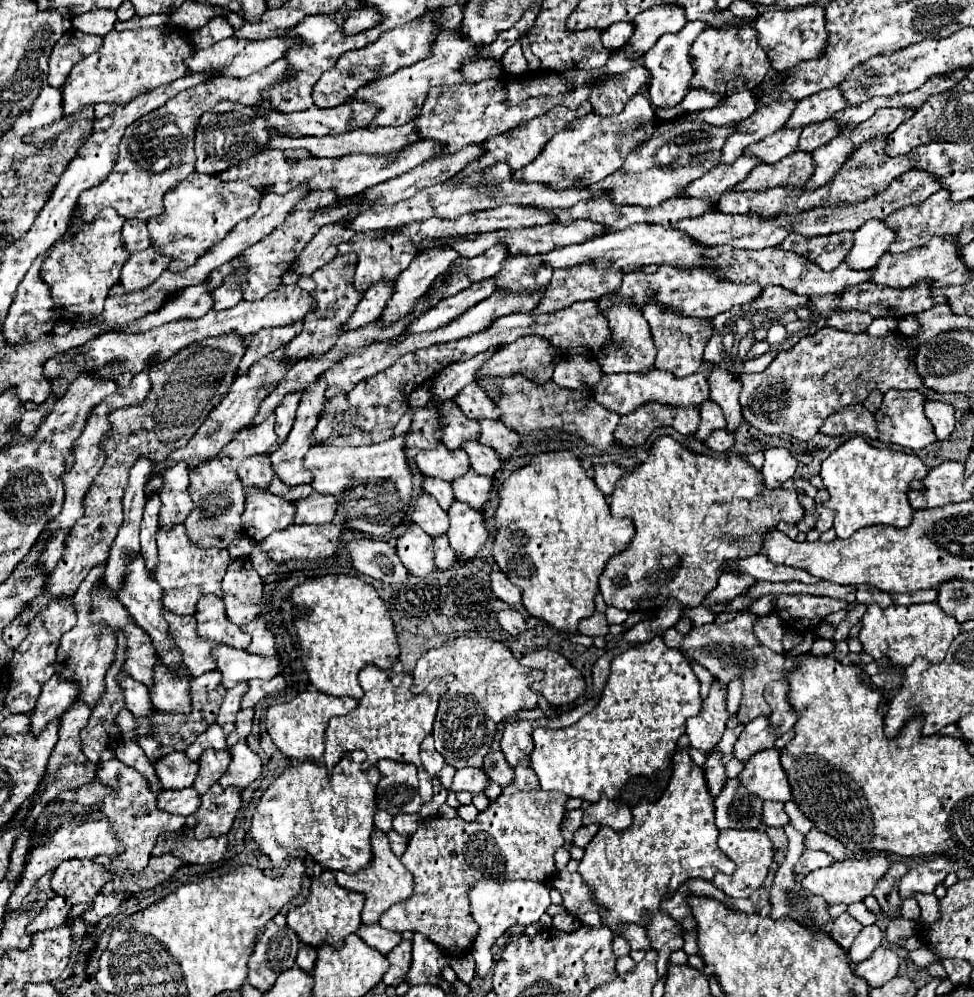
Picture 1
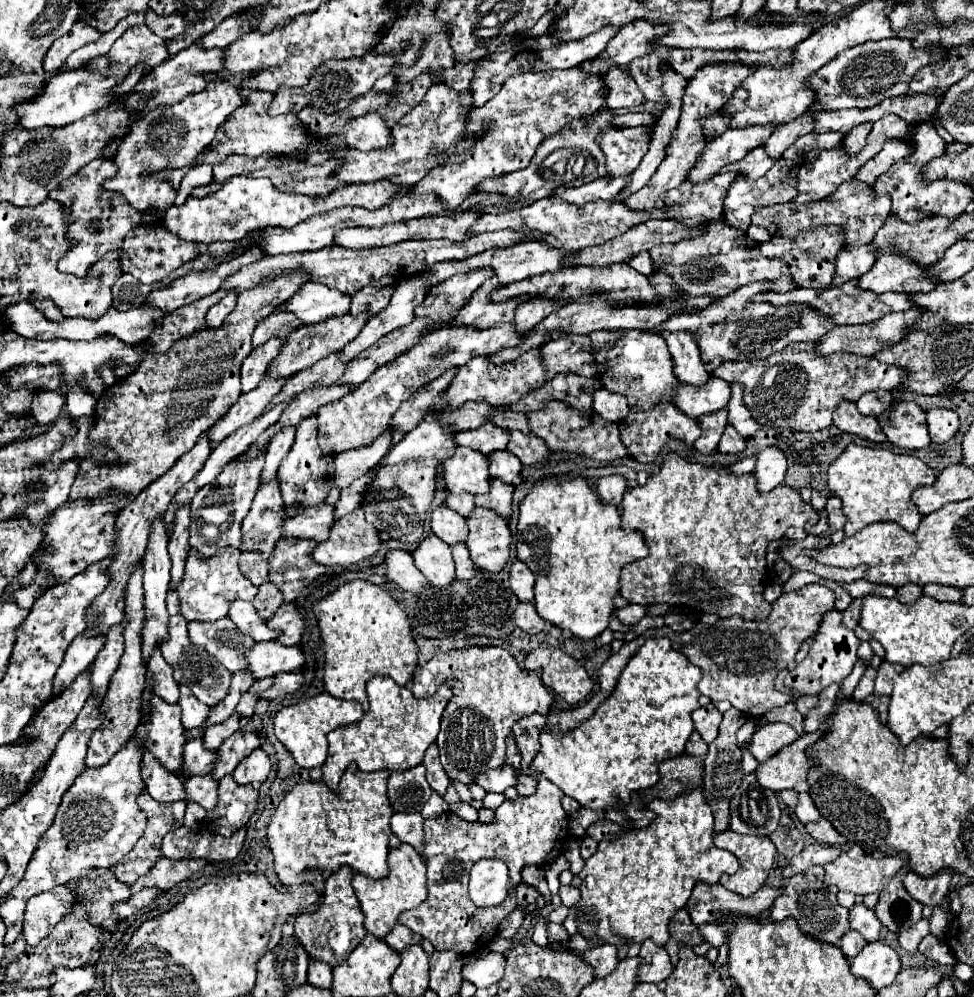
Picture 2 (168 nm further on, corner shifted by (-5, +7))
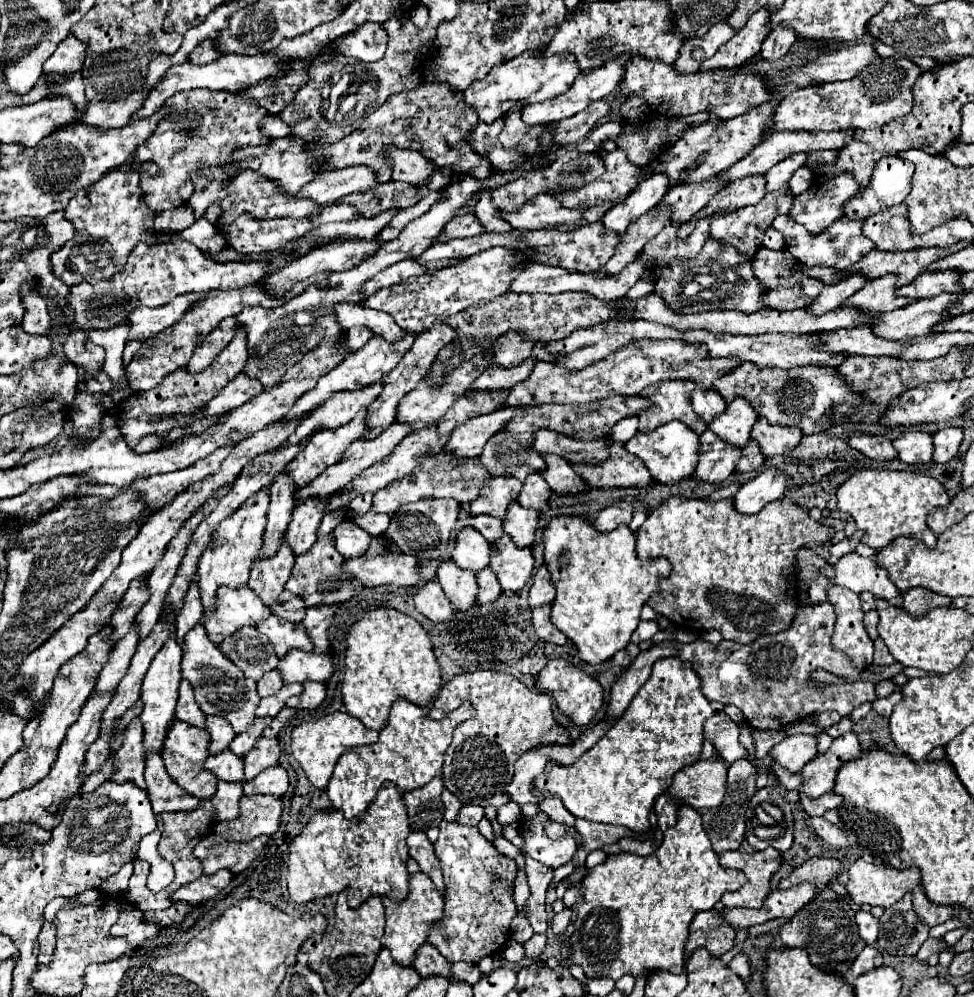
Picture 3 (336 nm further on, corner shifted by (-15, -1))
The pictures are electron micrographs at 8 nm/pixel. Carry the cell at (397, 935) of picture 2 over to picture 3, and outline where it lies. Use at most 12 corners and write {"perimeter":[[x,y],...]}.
{"perimeter":[[419,946],[413,968],[421,976],[447,976],[451,964],[431,946]]}

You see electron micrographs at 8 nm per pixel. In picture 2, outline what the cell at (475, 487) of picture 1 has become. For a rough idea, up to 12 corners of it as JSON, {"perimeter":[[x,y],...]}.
{"perimeter":[[493,478],[489,494],[475,496],[477,506],[501,518],[511,516],[513,486]]}

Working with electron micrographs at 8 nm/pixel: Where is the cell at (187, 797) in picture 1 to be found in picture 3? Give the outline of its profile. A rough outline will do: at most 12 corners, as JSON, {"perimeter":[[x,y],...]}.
{"perimeter":[[219,780],[211,798],[217,820],[235,820],[241,782]]}

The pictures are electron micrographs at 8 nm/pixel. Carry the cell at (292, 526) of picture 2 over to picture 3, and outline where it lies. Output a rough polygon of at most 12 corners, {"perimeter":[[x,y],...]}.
{"perimeter":[[343,520],[335,530],[335,548],[345,558],[361,556],[371,536]]}

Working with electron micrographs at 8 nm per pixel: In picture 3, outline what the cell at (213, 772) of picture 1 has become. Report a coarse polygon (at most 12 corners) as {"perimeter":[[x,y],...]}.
{"perimeter":[[259,738],[243,756],[245,780],[279,760],[279,742]]}

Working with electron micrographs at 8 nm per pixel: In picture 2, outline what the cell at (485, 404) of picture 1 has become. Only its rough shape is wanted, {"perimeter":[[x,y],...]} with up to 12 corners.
{"perimeter":[[503,410],[493,422],[505,430],[529,434],[527,414]]}

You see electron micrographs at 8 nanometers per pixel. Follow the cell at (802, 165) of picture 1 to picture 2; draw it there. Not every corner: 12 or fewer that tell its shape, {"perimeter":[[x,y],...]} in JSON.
{"perimeter":[[777,162],[757,182],[735,178],[723,220],[747,232],[757,208],[795,198],[799,166]]}

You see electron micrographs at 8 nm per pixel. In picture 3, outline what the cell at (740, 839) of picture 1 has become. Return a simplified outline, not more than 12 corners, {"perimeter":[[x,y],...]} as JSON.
{"perimeter":[[729,850],[721,866],[743,870],[747,884],[727,892],[727,908],[759,908],[781,866],[781,854]]}

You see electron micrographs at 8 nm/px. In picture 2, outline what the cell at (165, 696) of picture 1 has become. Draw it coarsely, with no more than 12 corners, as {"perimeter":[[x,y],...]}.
{"perimeter":[[181,686],[179,706],[185,730],[201,728],[209,720],[209,706],[189,686]]}

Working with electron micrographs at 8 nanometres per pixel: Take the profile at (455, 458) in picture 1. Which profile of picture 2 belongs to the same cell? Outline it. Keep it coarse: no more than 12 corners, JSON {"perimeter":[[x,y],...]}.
{"perimeter":[[457,448],[443,462],[453,494],[489,492],[489,458]]}

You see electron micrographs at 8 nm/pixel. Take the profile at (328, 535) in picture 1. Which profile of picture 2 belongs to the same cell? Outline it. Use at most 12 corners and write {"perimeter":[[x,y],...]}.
{"perimeter":[[353,510],[313,552],[317,564],[349,568],[381,550],[381,536]]}

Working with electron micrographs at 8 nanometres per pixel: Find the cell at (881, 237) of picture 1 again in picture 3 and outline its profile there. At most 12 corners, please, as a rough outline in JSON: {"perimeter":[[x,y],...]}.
{"perimeter":[[849,274],[825,286],[809,306],[825,314],[841,306],[865,284],[863,274]]}

